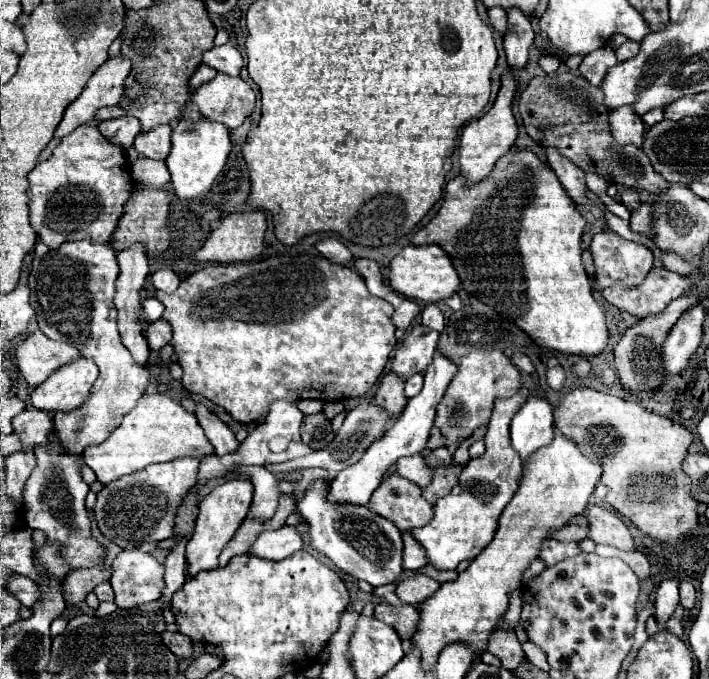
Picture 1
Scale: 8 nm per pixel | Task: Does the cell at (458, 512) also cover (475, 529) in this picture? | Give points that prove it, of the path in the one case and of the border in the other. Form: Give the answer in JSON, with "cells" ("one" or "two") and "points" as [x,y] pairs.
{"cells":"one","points":[[468,517]]}

